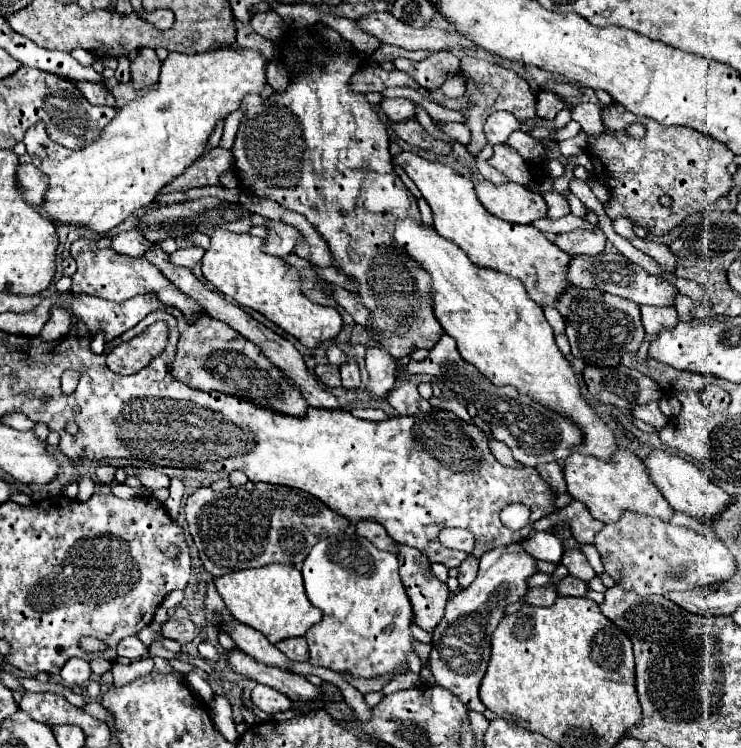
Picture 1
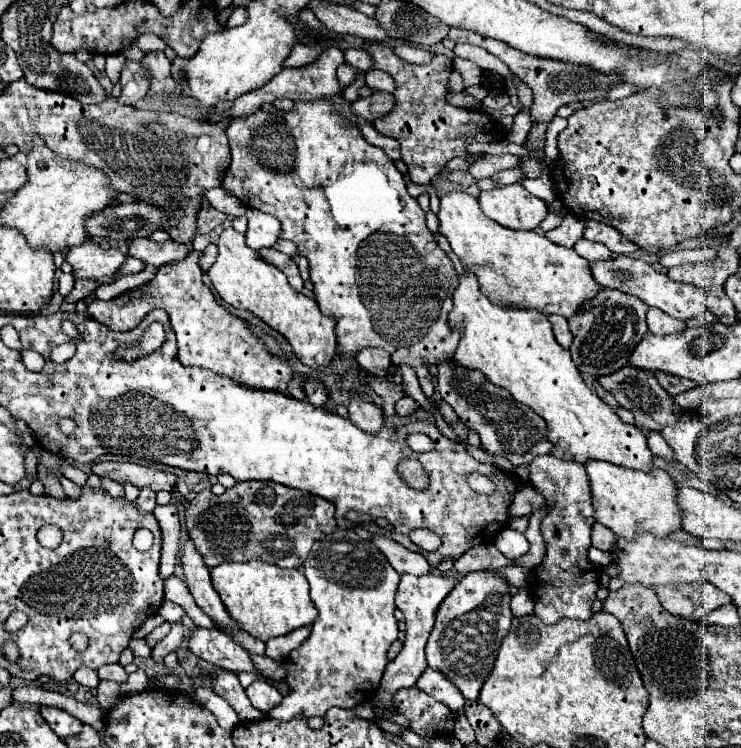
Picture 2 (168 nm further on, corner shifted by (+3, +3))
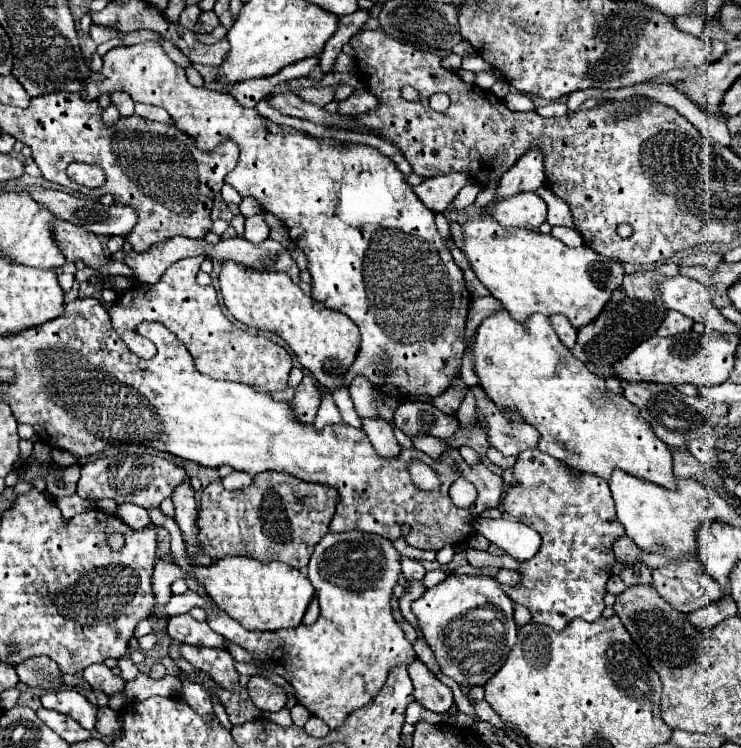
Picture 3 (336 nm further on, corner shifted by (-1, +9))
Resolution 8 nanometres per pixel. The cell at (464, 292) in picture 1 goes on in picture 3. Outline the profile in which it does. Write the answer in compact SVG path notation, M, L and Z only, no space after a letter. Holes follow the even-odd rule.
M505 310L485 318L477 328L475 372L479 376L479 384L495 402L495 406L501 406L501 410L519 412L527 424L537 428L537 448L555 460L565 462L569 470L595 474L605 482L609 482L613 470L621 470L669 490L675 486L673 456L669 446L653 434L649 422L641 418L637 406L625 400L623 394L617 394L617 400L613 400L615 396L605 388L605 380L593 374L581 360L573 358L573 354L557 338L547 316L533 314L527 320L527 326L515 322Z

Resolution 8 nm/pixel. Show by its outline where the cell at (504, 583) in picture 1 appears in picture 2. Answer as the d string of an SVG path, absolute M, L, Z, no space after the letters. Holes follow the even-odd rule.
M491 570L469 572L441 602L435 616L435 626L425 648L427 664L429 668L443 672L443 676L451 680L469 702L479 698L479 690L493 668L501 640L511 626L509 586L507 578Z

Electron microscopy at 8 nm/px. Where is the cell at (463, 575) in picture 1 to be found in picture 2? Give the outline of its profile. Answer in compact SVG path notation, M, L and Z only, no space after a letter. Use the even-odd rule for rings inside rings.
M493 544L489 546L477 546L477 548L469 548L469 552L465 552L465 556L461 556L455 564L453 570L461 576L475 572L475 570L485 570L485 568L503 568L503 566L511 566L515 564L513 560L505 558L501 552L497 552L497 548Z

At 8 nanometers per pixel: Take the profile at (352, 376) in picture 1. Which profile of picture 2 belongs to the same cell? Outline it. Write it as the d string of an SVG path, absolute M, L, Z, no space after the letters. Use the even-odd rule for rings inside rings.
M355 394L349 402L349 420L353 420L353 424L361 430L375 434L383 426L383 412L373 402L367 402Z

